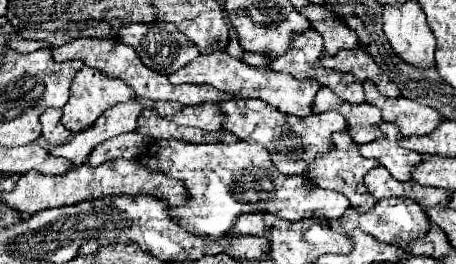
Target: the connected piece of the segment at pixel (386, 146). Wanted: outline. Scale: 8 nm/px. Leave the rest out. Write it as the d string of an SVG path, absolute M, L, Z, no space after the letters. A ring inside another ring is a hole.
M383 123L383 133L385 135L379 137L379 141L361 145L361 155L377 159L397 181L411 181L415 167L423 161L423 155L399 145L401 137L397 125Z

